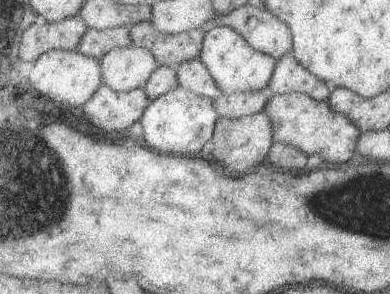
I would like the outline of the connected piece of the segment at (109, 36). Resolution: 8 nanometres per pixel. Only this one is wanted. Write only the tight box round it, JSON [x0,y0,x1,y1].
[77,25,134,61]

